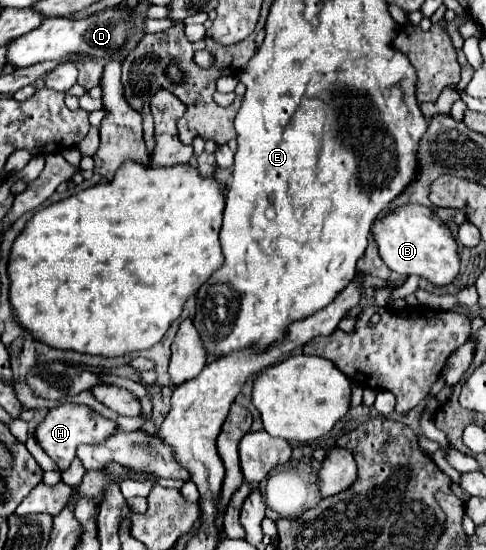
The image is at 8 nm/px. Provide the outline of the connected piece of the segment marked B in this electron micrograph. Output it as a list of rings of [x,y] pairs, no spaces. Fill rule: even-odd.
[[[403,205],[383,217],[377,217],[373,223],[373,237],[383,263],[399,275],[419,275],[421,279],[443,287],[451,283],[459,271],[457,241],[431,207]]]

